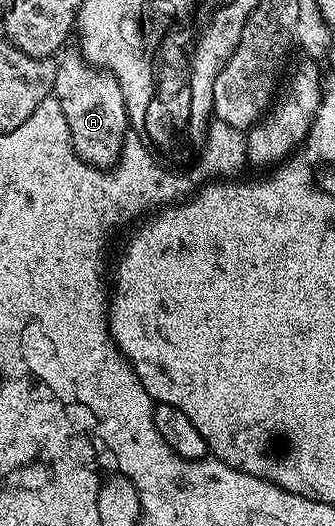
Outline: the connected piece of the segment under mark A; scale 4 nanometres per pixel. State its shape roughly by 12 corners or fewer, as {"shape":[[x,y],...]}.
{"shape":[[62,49],[52,97],[73,151],[115,166],[130,129],[119,80]]}

